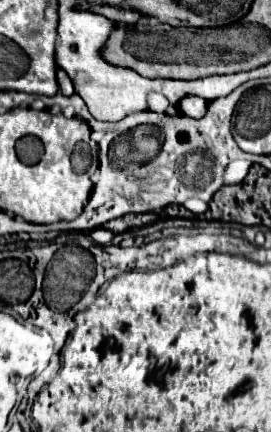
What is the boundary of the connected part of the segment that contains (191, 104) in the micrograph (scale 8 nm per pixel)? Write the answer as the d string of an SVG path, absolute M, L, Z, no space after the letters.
M184 96L178 104L180 112L190 116L190 118L202 118L202 114L206 112L206 100L198 98L198 96Z

